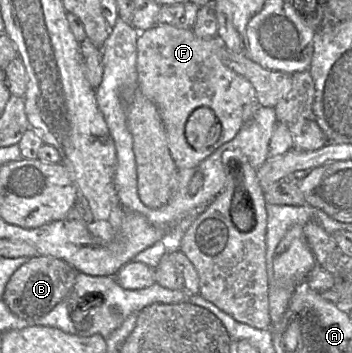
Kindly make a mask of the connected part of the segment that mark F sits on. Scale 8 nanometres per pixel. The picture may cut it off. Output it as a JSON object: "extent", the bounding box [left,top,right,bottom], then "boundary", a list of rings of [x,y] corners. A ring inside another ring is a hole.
{"extent":[136,24,257,169],"boundary":[[[162,24],[162,25],[155,25],[149,30],[140,32],[139,37],[137,38],[137,61],[136,61],[136,68],[137,68],[137,74],[138,74],[138,89],[139,91],[151,102],[153,102],[160,113],[162,122],[164,124],[166,136],[167,136],[167,142],[168,142],[168,148],[170,150],[171,157],[173,161],[175,162],[178,169],[187,169],[187,168],[194,168],[198,166],[202,161],[204,161],[206,158],[208,158],[211,154],[213,154],[217,149],[219,149],[222,145],[226,144],[227,142],[231,141],[239,132],[241,127],[243,126],[243,109],[247,104],[250,104],[251,102],[257,102],[256,92],[249,80],[247,80],[245,77],[237,74],[229,67],[225,66],[220,58],[218,57],[218,50],[222,47],[225,47],[223,42],[220,38],[217,36],[210,38],[210,39],[203,39],[197,37],[192,29],[180,29],[176,28],[174,26],[168,25],[168,24]],[[200,107],[207,107],[210,108],[214,114],[216,115],[217,119],[219,120],[221,124],[221,134],[217,142],[203,150],[203,151],[197,151],[194,148],[192,148],[189,143],[187,142],[185,138],[185,125],[186,122],[190,116],[190,114]]]}

